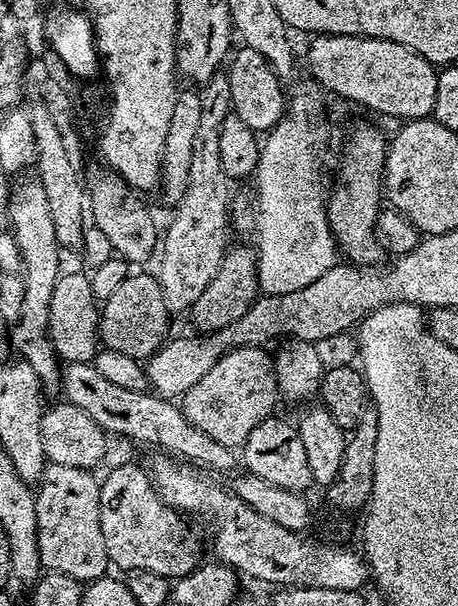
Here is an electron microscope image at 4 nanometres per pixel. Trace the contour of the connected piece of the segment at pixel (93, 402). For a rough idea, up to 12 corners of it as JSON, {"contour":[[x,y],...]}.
{"contour":[[70,362],[61,389],[108,434],[211,469],[233,450],[189,423],[174,400],[117,387]]}

